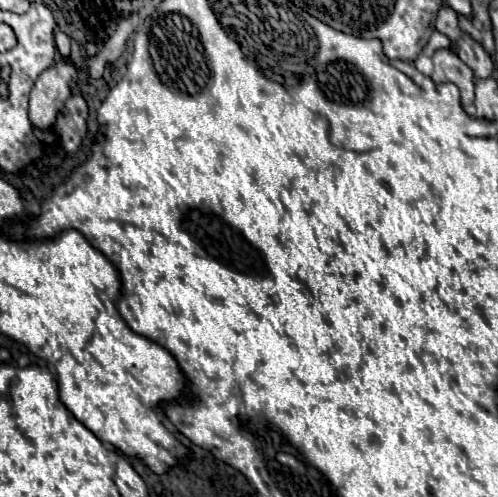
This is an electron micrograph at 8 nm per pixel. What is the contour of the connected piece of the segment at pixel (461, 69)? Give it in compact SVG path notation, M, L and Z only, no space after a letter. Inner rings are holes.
M438 50L434 60L434 72L432 80L436 84L452 82L460 88L460 102L462 106L470 106L474 102L474 74L472 70L450 50Z

